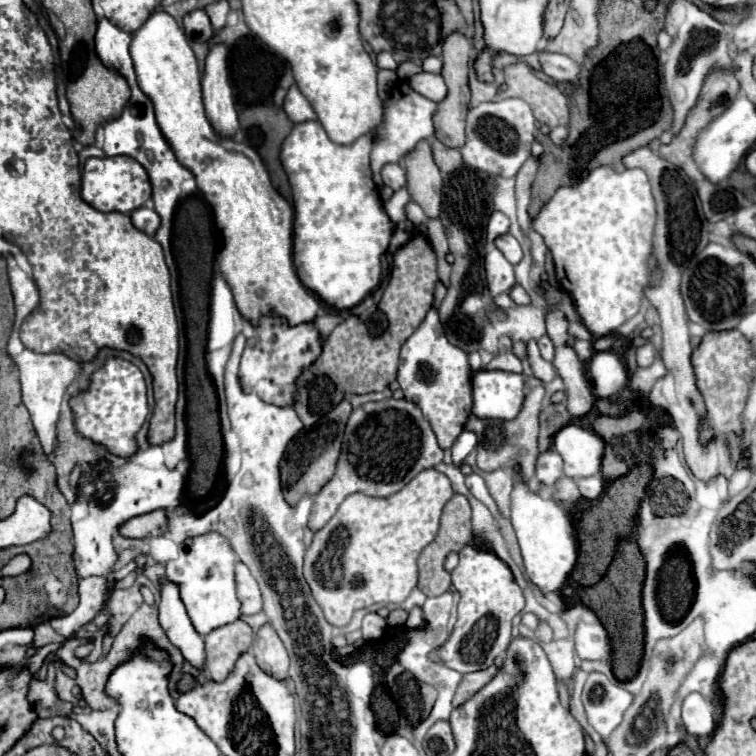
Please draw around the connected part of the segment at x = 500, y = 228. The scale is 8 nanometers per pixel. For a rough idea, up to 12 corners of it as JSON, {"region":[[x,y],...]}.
{"region":[[493,212],[487,224],[487,240],[509,232],[509,218]]}

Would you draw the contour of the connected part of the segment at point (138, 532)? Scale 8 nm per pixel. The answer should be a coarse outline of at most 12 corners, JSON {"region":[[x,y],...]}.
{"region":[[163,510],[133,516],[121,524],[125,538],[161,536],[167,528]]}

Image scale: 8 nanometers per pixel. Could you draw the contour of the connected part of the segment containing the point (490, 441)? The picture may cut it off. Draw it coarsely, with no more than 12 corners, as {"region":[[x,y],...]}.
{"region":[[543,386],[513,420],[469,418],[485,472],[521,466],[535,478]]}

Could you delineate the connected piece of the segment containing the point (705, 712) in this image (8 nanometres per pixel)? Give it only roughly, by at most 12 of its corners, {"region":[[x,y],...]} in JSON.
{"region":[[701,694],[683,700],[683,724],[693,736],[711,736],[715,708]]}

